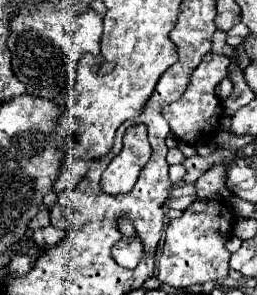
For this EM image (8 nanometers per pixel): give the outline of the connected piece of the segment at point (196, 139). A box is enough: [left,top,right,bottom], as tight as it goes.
[163,52,231,146]

